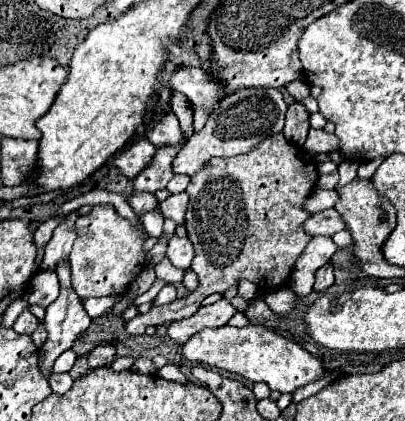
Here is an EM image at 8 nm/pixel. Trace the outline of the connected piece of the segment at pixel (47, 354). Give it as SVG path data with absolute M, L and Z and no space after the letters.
M63 263L63 267L59 267L57 275L59 275L59 283L61 283L61 293L59 293L59 297L47 307L47 315L45 315L45 319L43 319L43 327L45 327L45 331L47 331L47 341L43 343L43 347L41 347L41 351L39 351L39 371L41 371L45 377L53 375L53 363L55 363L55 359L57 359L63 351L71 349L71 347L73 347L73 341L77 339L77 335L85 333L85 331L89 329L89 325L91 325L91 317L87 315L87 311L85 311L85 307L83 307L83 301L77 297L75 289L71 287L71 281L69 281L69 263Z

